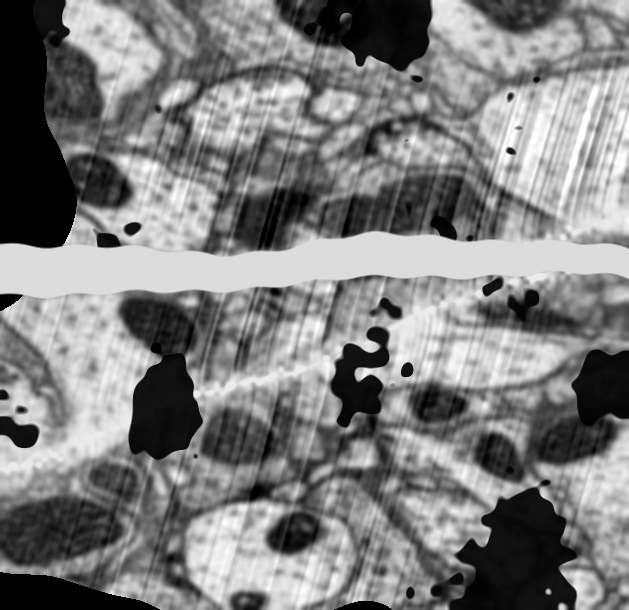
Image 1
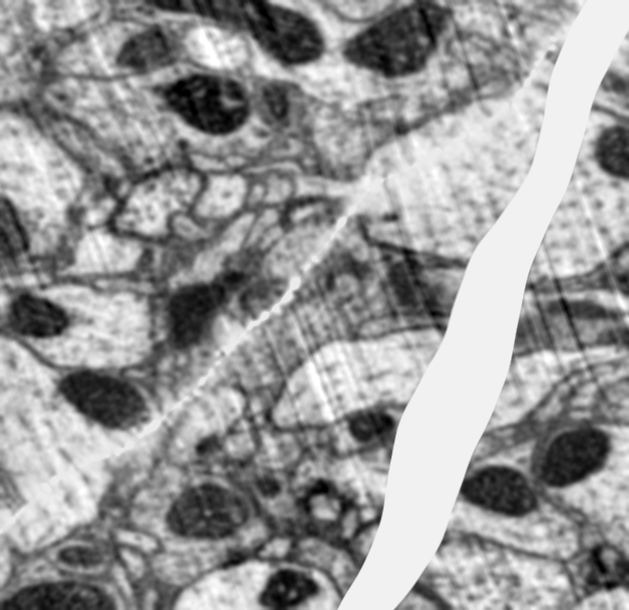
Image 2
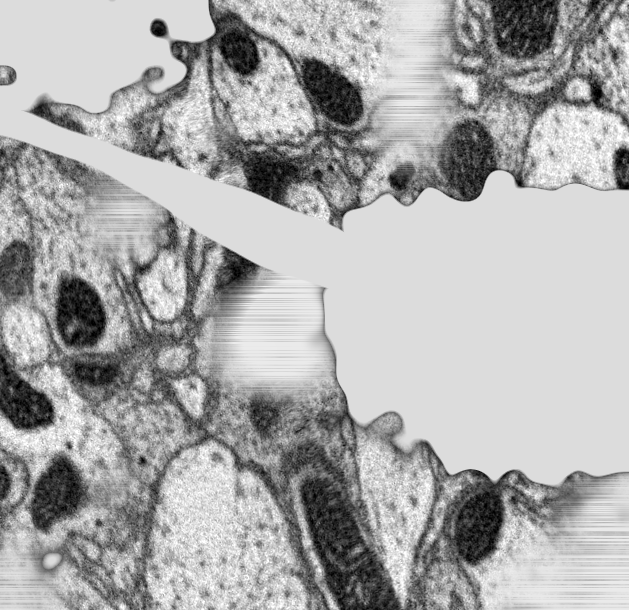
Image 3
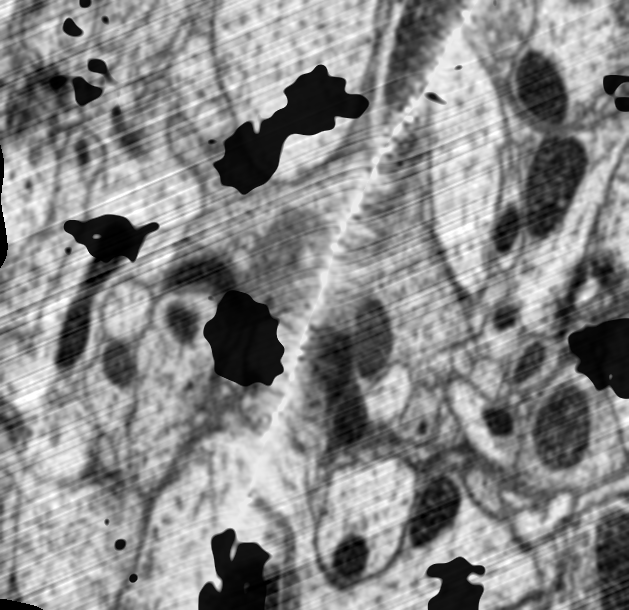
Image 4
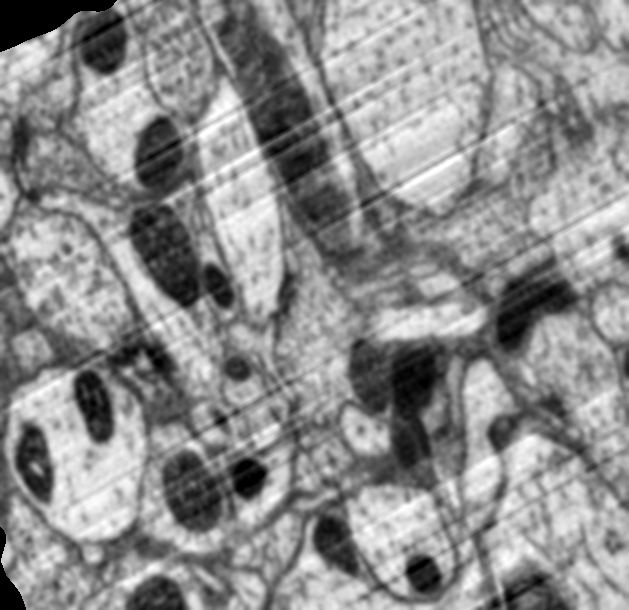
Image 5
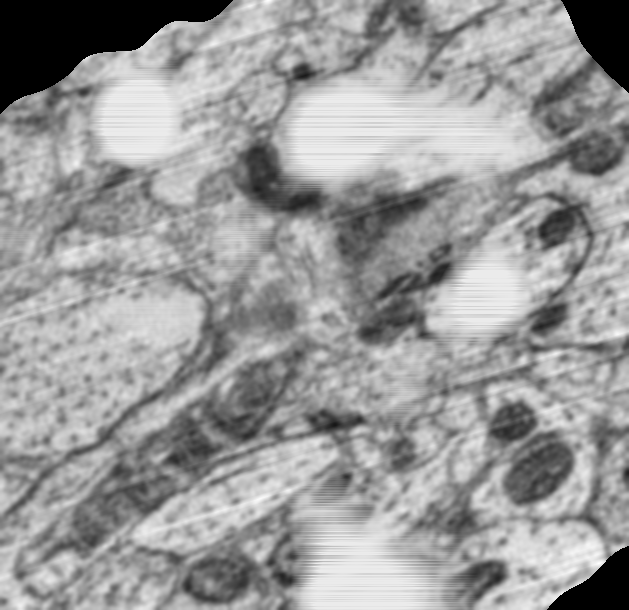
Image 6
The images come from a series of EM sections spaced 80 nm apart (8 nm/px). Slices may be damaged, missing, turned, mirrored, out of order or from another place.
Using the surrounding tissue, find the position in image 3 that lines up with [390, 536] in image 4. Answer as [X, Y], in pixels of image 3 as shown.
[286, 74]

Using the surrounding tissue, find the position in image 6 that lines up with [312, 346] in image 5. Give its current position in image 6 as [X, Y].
[365, 387]

